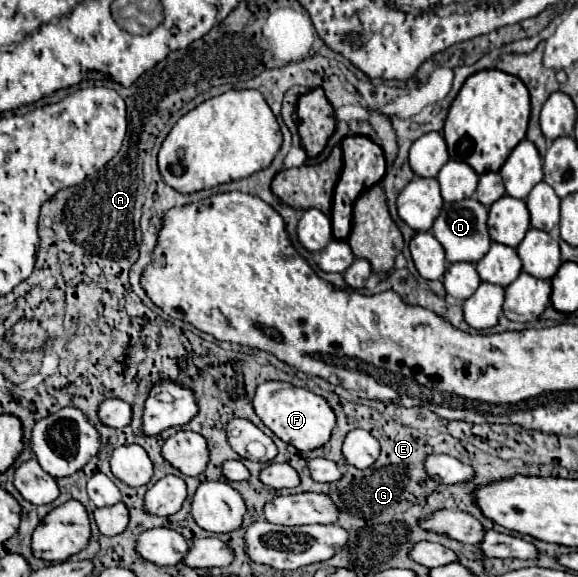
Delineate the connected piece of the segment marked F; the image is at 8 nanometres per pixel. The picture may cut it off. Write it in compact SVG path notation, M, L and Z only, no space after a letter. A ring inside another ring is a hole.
M264 382L258 386L254 396L254 410L258 418L264 418L264 424L286 444L292 444L298 450L314 450L324 446L330 440L332 428L336 426L336 416L328 402L306 388L296 388L290 382Z

